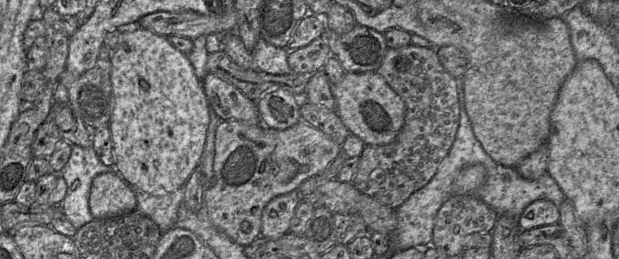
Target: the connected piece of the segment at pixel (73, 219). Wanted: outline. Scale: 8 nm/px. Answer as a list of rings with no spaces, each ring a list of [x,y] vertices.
[[[72,145],[70,158],[60,172],[60,176],[67,183],[67,193],[59,207],[77,230],[94,220],[89,208],[93,179],[99,174],[111,171],[115,171],[115,167],[104,165],[93,145]]]

